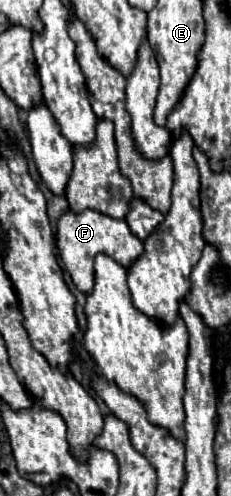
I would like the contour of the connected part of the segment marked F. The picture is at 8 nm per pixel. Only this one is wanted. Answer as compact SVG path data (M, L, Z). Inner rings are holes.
M86 209L82 213L66 211L58 223L56 245L58 245L60 259L64 263L64 269L70 273L74 285L84 295L92 293L92 289L94 289L94 257L98 253L112 257L116 263L120 263L126 269L144 253L144 243L130 233L130 229L124 221L116 221L108 215L102 215L92 209Z

